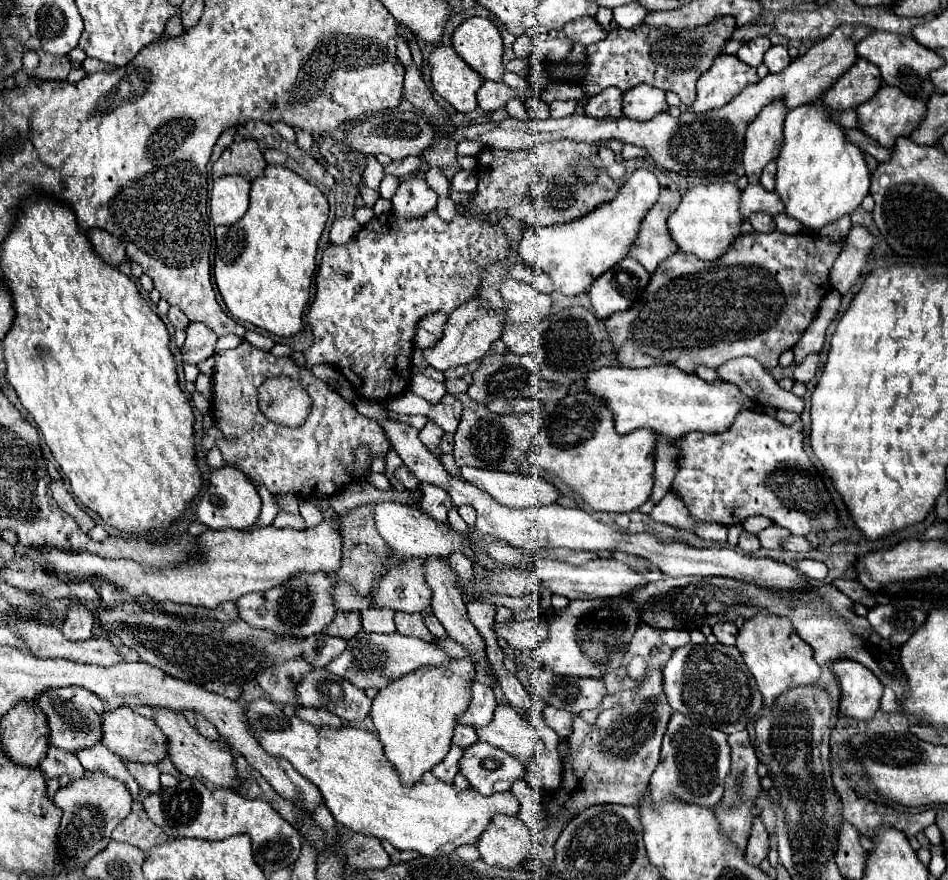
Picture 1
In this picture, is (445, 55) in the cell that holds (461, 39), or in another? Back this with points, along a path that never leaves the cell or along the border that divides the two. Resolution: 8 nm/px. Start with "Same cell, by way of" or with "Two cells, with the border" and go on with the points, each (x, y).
Two cells, with the border (472, 16), (462, 21), (451, 36), (452, 47), (464, 60), (464, 63), (469, 65), (469, 68), (472, 68)

